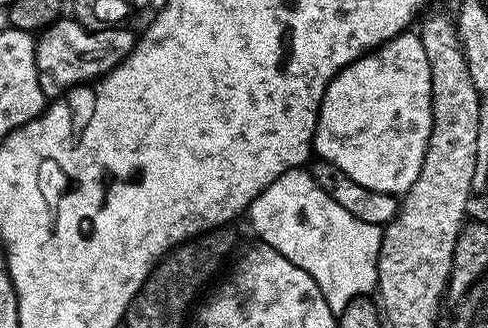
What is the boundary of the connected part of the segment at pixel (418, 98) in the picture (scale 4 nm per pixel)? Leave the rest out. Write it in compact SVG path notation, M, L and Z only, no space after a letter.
M408 30L360 56L332 78L319 107L313 148L318 159L327 160L337 170L345 170L353 182L361 182L361 186L374 192L399 196L406 194L413 182L417 182L417 174L421 174L432 126L429 58L425 58L425 46L418 35Z

